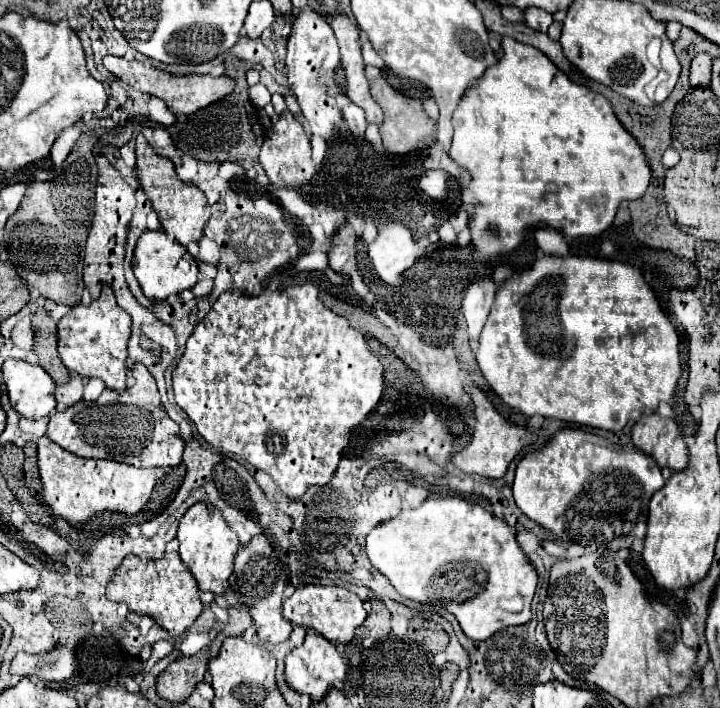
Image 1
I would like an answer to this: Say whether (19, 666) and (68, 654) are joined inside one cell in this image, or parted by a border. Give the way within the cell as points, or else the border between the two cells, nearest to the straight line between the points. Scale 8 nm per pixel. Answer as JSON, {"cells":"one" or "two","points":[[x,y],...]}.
{"cells":"one","points":[[19,663]]}

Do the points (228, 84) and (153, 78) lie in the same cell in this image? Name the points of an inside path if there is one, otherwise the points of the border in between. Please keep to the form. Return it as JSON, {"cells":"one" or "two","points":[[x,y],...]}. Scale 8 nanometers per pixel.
{"cells":"one","points":[[189,90]]}

